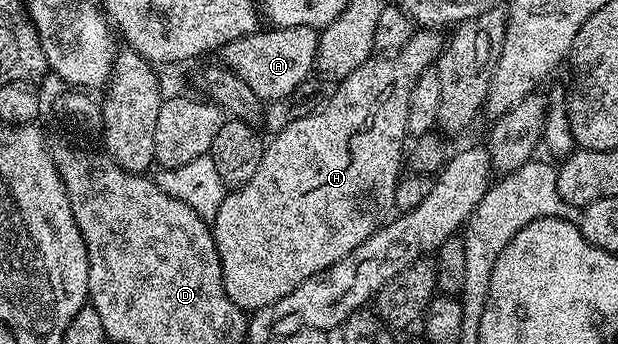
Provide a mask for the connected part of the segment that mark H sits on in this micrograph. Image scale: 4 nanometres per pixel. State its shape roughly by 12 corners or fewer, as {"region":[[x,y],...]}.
{"region":[[414,31],[266,143],[211,227],[252,314],[390,219]]}

